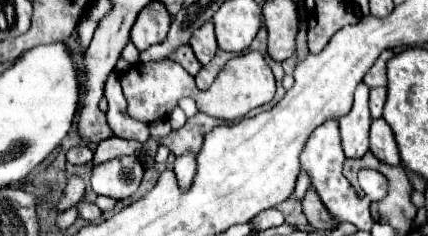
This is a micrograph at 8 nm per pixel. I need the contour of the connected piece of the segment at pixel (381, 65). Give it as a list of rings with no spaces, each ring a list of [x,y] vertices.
[[[385,50],[385,52],[377,58],[377,62],[371,66],[371,70],[365,74],[363,82],[365,82],[369,88],[377,88],[377,86],[385,86],[385,84],[387,84],[385,66],[387,66],[387,62],[389,62],[391,56],[393,56],[393,52],[391,52],[391,50]]]

